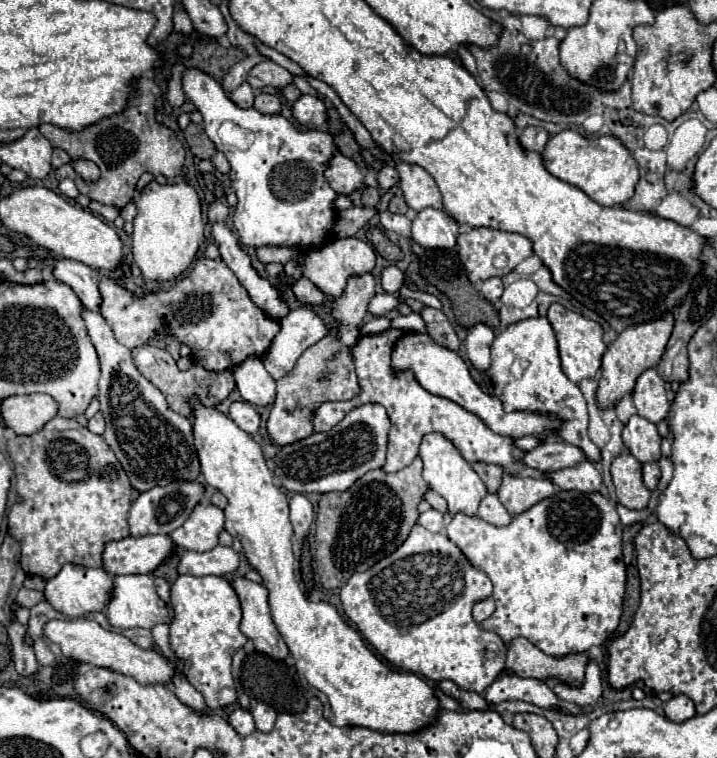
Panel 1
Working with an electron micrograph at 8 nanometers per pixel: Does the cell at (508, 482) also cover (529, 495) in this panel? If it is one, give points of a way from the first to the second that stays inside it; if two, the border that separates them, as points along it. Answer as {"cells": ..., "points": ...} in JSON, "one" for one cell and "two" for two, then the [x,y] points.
{"cells":"one","points":[[519,489]]}

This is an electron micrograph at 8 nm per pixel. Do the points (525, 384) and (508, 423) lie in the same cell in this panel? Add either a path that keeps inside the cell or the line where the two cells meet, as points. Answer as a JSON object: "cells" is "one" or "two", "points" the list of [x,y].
{"cells":"two","points":[[491,392],[498,400],[502,401],[506,412],[539,412],[560,418],[563,424],[561,431],[555,433],[555,438]]}

